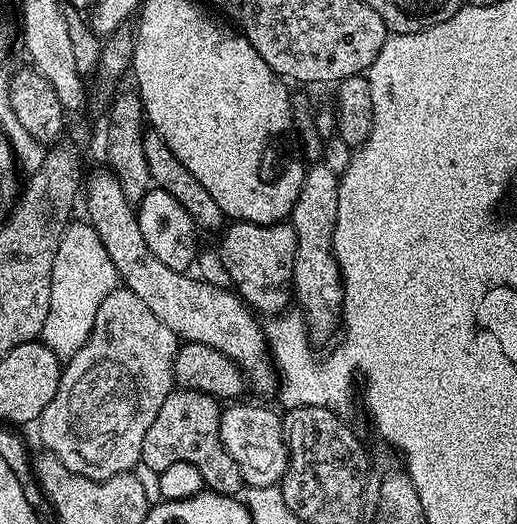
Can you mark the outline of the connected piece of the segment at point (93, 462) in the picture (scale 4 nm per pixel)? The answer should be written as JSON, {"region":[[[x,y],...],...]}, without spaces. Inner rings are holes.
{"region":[[[117,287],[102,299],[94,327],[82,348],[70,358],[60,371],[58,391],[42,411],[38,422],[40,441],[47,452],[57,457],[65,467],[91,481],[105,481],[114,475],[131,473],[141,464],[142,439],[150,431],[162,403],[174,391],[174,359],[178,338],[134,291]]]}

